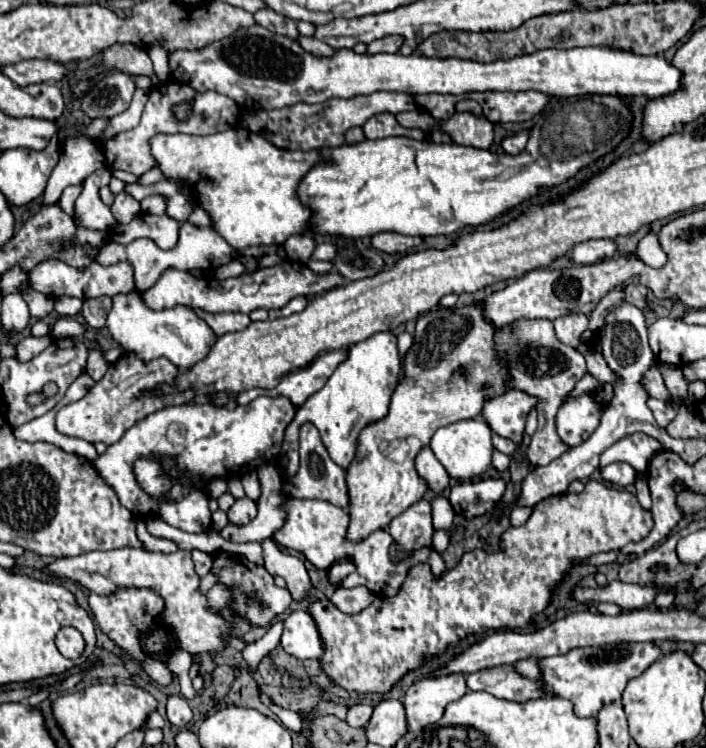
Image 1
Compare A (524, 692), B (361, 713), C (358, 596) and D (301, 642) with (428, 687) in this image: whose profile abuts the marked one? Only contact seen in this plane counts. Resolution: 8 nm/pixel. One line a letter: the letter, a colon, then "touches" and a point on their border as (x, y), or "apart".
A: touches (465, 683)
B: apart
C: apart
D: apart

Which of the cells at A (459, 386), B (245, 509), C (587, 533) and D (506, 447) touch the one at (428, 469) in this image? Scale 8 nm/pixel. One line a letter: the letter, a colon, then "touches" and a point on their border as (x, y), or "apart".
A: touches (415, 467)
B: apart
C: apart
D: apart

